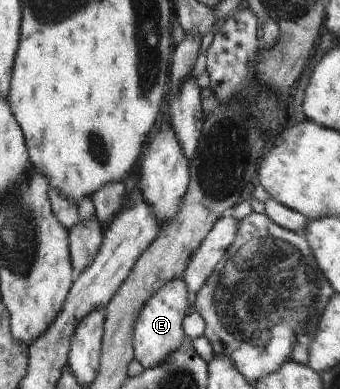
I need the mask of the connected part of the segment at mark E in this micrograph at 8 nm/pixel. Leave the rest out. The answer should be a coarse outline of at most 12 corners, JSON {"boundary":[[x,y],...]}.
{"boundary":[[166,282],[135,324],[136,361],[150,369],[188,337],[186,282]]}

